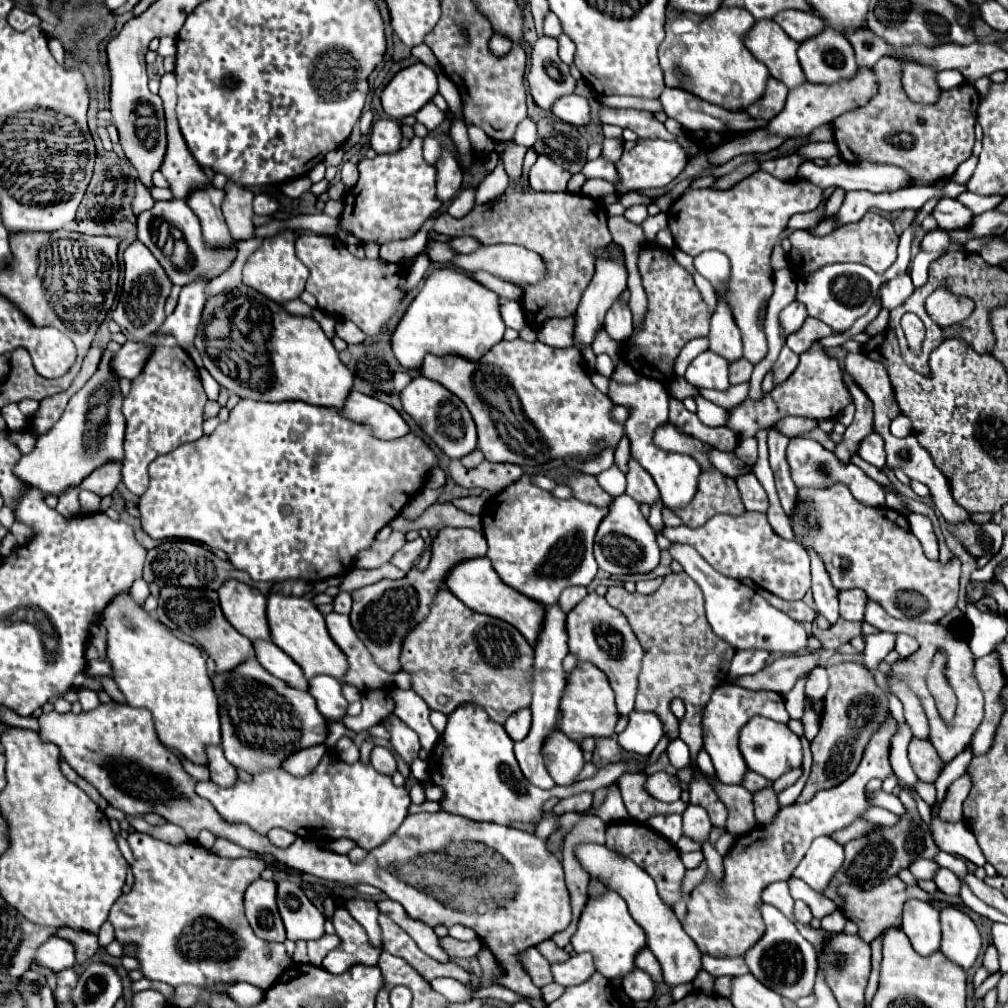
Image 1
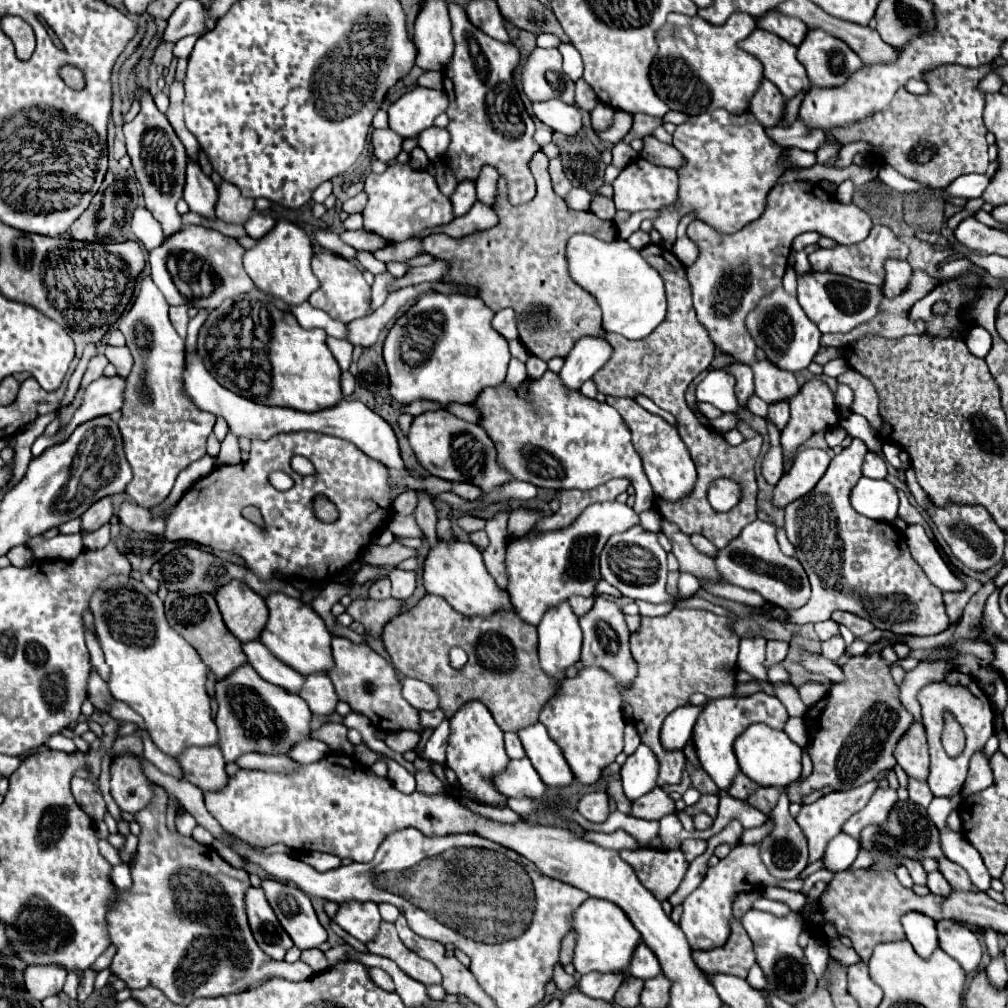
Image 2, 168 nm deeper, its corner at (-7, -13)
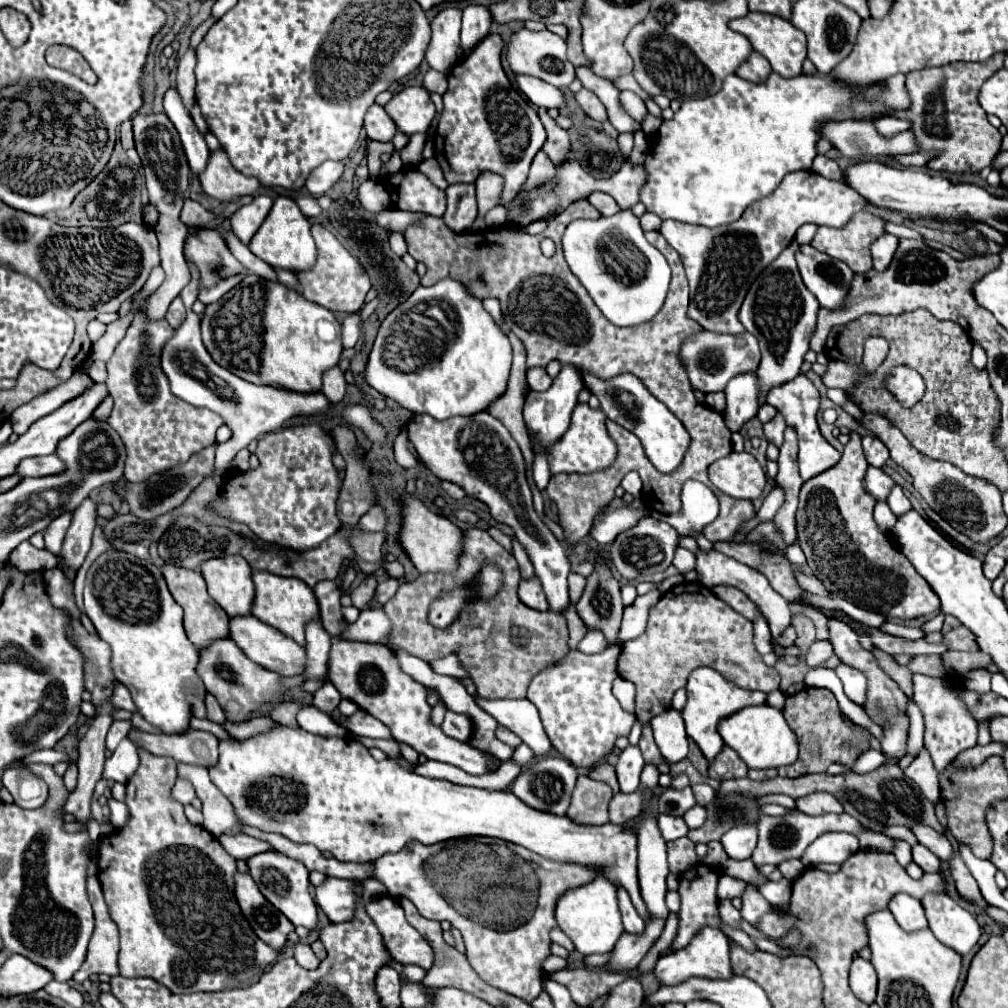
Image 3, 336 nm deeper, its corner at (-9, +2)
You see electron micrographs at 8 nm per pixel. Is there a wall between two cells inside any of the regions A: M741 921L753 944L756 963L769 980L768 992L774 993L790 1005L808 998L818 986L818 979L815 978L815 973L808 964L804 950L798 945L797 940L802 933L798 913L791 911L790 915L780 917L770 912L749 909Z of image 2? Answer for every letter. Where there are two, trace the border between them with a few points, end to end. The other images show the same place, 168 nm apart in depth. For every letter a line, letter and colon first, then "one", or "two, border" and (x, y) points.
A: one

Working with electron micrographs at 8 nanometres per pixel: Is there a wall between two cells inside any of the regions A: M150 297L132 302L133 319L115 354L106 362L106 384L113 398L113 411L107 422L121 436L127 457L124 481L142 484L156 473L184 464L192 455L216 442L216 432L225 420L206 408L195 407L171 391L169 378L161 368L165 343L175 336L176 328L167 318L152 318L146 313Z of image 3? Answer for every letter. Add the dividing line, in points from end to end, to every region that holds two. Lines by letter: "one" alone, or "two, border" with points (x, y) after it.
A: one

